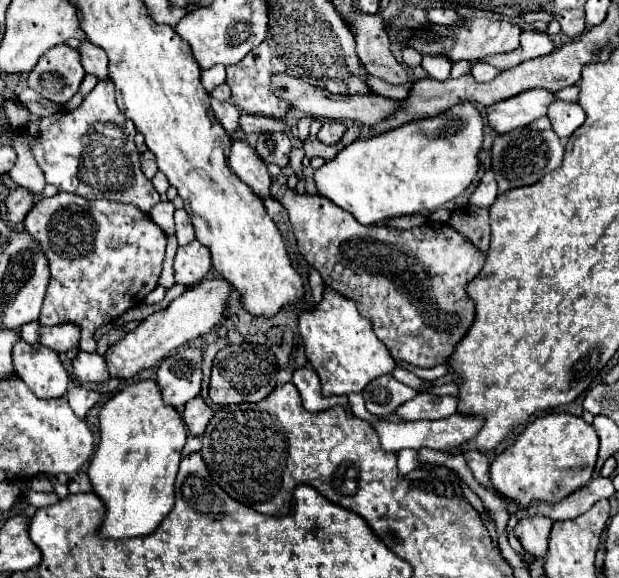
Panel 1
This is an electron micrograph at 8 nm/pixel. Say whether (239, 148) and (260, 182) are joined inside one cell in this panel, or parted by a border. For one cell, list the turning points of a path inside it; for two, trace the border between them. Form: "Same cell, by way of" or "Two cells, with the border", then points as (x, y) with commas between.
Same cell, by way of (252, 162)

